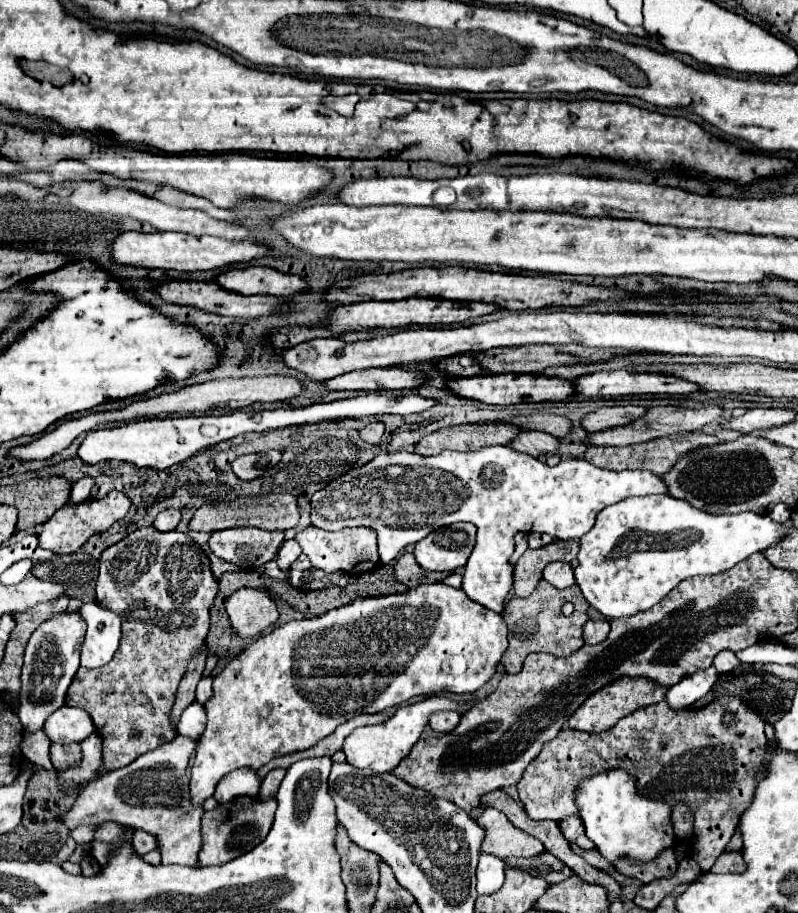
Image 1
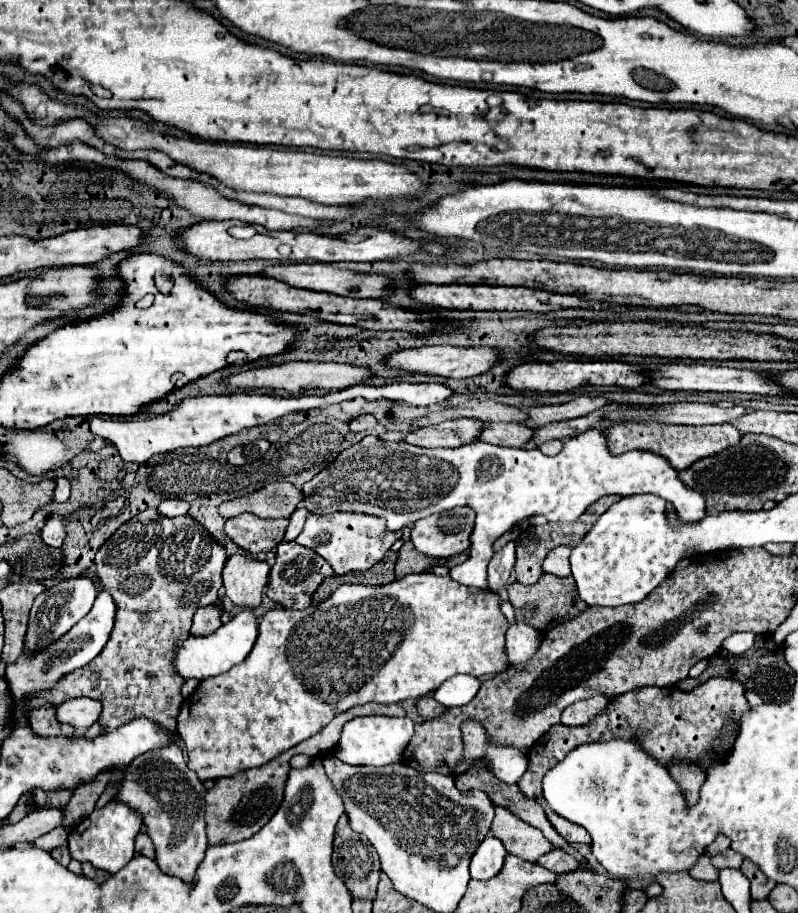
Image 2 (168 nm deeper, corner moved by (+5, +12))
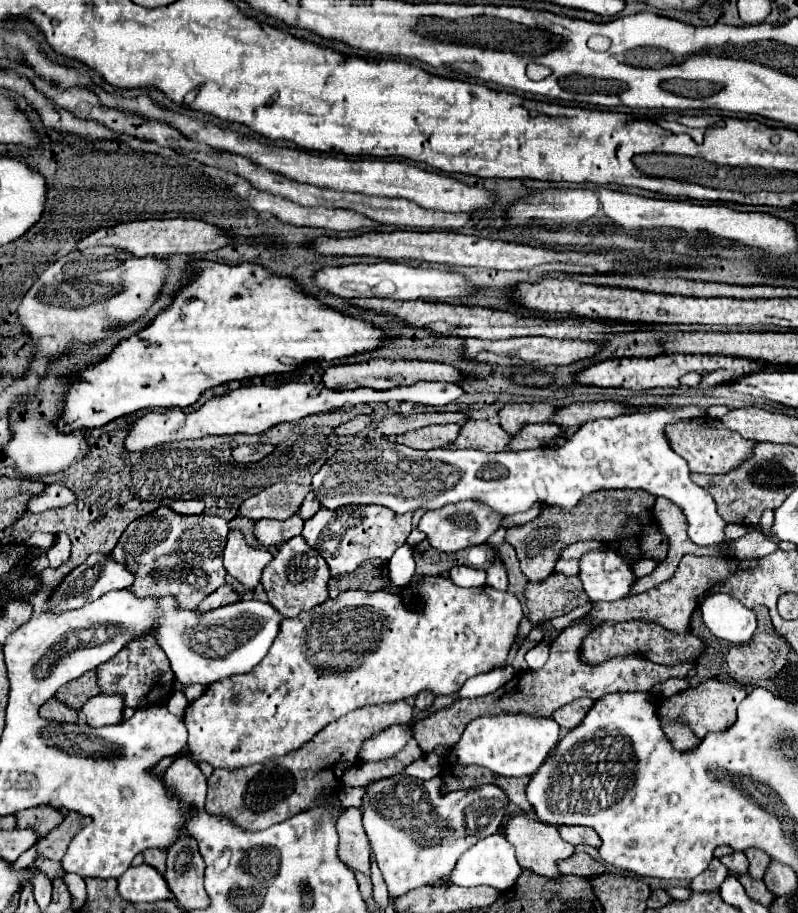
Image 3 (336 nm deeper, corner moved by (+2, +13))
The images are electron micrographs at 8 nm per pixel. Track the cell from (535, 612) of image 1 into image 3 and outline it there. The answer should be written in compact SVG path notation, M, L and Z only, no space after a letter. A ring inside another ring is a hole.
M553 572L541 582L529 582L525 596L529 604L529 620L533 624L553 620L589 602L579 576L565 576L559 572Z

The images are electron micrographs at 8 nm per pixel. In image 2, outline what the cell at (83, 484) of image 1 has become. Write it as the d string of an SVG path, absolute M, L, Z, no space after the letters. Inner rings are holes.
M66 477L56 479L56 491L54 491L54 501L68 501L70 497L70 481Z

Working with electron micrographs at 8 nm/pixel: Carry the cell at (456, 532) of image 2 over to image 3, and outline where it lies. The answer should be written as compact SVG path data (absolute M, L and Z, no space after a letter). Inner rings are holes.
M465 500L465 502L447 504L437 510L427 510L423 514L423 518L419 520L419 530L427 534L427 540L439 552L459 552L463 548L479 546L479 544L487 542L487 538L499 528L499 524L501 524L499 514L495 510L491 510L487 504L475 502L475 500Z

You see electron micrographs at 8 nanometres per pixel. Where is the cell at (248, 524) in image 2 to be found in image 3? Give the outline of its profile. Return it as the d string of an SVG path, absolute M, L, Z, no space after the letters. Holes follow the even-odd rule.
M295 514L283 522L269 520L269 518L255 522L255 536L261 542L261 546L279 546L279 544L299 536L301 530L303 530L303 520L299 514Z

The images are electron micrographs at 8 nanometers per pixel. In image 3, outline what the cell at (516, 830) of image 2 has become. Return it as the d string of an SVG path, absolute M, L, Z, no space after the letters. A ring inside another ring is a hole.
M517 814L509 820L507 824L507 832L505 832L505 838L513 844L515 848L515 854L517 854L517 862L521 868L527 868L539 876L545 876L545 878L551 878L551 880L557 880L561 876L559 868L557 868L557 862L569 858L573 852L575 852L575 846L565 842L557 828L555 826L547 826L547 824L535 824L535 820L523 816L523 814Z

